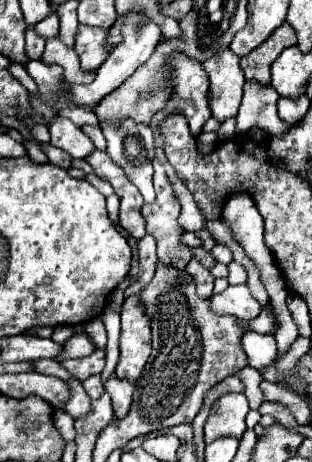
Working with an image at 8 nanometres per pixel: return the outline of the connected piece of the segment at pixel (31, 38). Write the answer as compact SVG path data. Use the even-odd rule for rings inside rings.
M34 25L26 27L26 53L30 59L40 59L44 53L44 39L36 35Z

